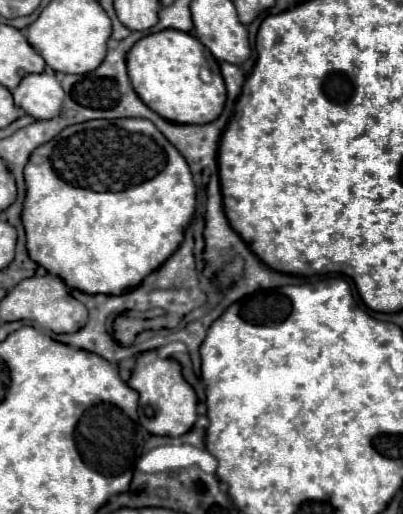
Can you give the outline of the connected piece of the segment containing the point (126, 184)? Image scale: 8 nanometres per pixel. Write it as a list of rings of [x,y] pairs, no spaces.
[[[96,119],[70,125],[62,129],[52,141],[40,145],[30,155],[28,165],[24,167],[24,179],[26,179],[26,201],[22,211],[22,225],[26,229],[26,249],[30,259],[42,265],[48,273],[64,279],[64,283],[70,289],[78,289],[88,295],[96,293],[122,295],[124,291],[138,287],[148,273],[156,271],[178,249],[178,245],[184,239],[184,231],[196,211],[196,187],[186,159],[176,151],[176,147],[172,147],[172,143],[168,143],[168,139],[148,119]]]

